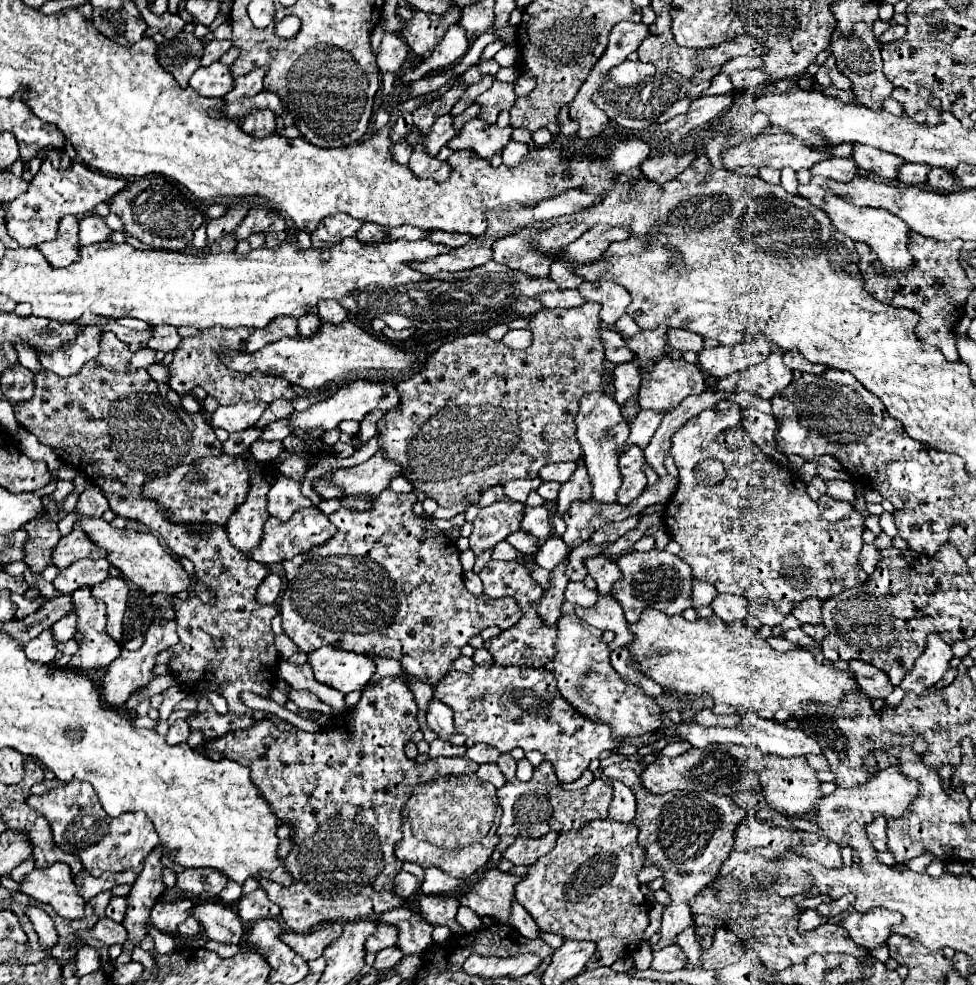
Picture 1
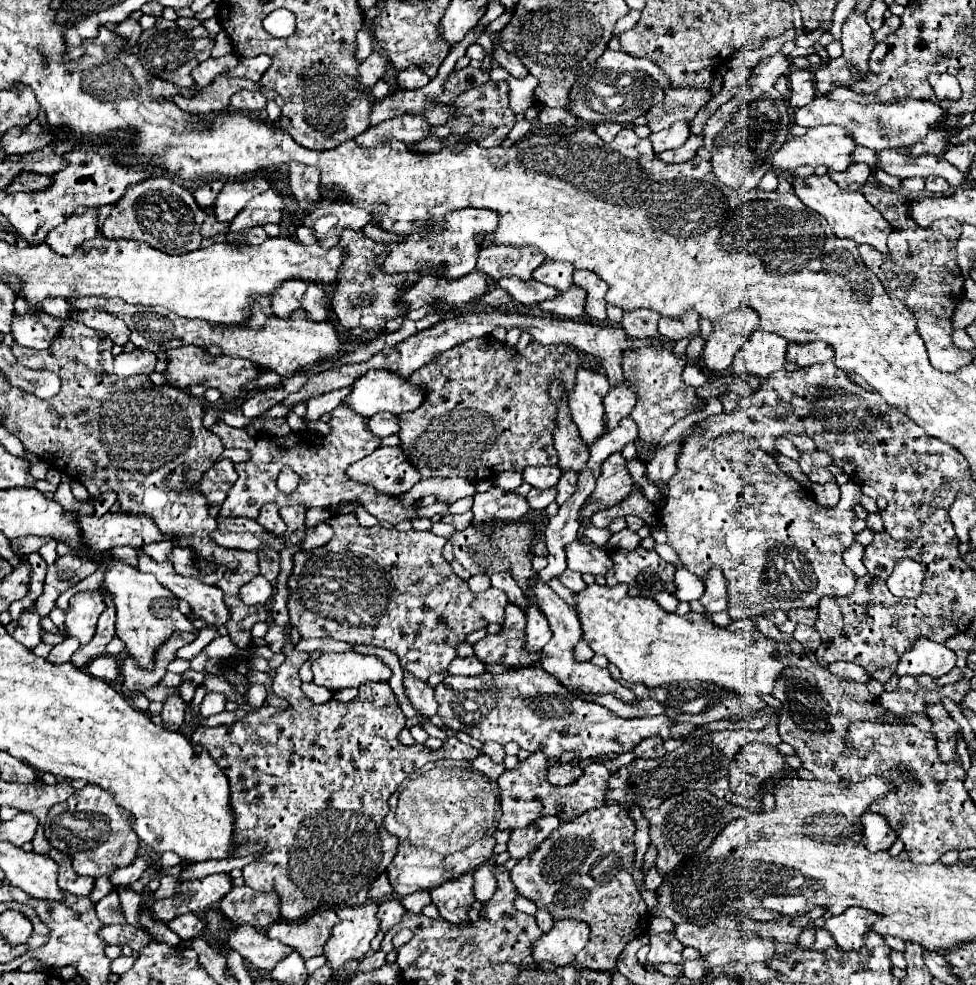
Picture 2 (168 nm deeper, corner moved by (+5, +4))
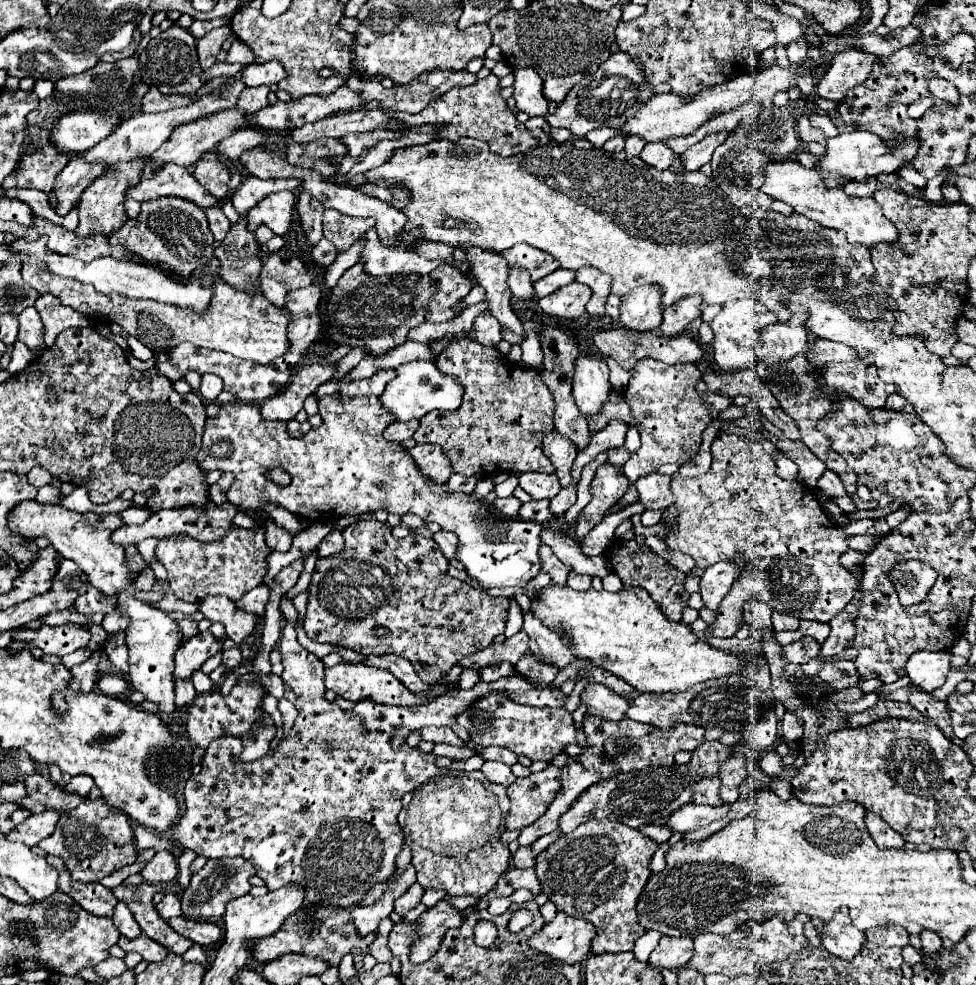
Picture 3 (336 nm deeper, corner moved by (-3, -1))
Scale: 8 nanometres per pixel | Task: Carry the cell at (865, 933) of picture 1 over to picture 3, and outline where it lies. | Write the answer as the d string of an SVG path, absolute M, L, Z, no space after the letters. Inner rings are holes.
M841 908L833 916L833 920L823 926L823 948L833 956L853 960L853 956L857 956L863 944L865 934L851 924L847 908Z

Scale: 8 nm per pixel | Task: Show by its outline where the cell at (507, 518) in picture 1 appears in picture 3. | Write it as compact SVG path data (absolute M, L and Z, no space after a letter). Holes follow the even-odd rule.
M509 496L509 498L503 498L503 500L495 500L493 502L497 510L501 510L503 514L511 516L511 518L517 518L519 516L519 508L521 508L521 502L515 498L515 496Z

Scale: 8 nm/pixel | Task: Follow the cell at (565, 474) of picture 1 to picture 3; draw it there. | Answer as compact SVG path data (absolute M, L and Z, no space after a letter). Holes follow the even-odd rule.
M539 472L519 474L519 486L535 500L543 500L543 498L551 500L561 490L557 474L539 474Z

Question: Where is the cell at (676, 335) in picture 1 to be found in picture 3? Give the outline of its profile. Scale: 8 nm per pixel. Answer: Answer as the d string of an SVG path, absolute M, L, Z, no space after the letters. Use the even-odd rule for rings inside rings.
M689 296L679 300L675 306L665 308L663 312L663 324L661 330L665 336L679 336L683 334L691 322L701 314L701 298L699 296Z

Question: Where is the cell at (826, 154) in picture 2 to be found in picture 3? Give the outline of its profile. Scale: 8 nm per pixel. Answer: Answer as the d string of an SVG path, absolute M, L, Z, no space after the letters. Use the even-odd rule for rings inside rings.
M855 130L855 132L847 132L847 134L837 134L833 138L827 138L827 146L825 146L825 154L819 156L817 164L821 170L825 172L839 172L841 176L847 176L849 180L855 182L865 182L867 178L873 178L877 174L891 174L895 170L899 170L903 164L907 164L915 154L917 154L917 140L905 140L903 136L897 136L897 146L887 148L885 142L871 134L871 132L863 132L863 130Z

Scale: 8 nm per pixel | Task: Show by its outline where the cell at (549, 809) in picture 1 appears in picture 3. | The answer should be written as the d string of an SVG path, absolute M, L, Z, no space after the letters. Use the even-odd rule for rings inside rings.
M549 764L541 772L533 772L527 778L517 778L507 788L507 796L511 800L511 810L505 824L507 830L523 830L545 814L547 806L561 788L559 770L559 766Z

